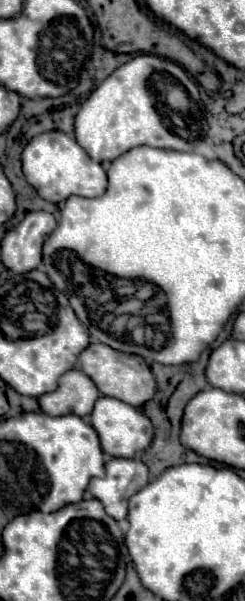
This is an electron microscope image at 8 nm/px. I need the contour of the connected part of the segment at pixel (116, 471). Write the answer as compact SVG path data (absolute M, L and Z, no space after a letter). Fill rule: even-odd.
M112 459L106 463L106 475L94 477L88 491L102 501L112 519L120 521L128 515L128 499L150 481L148 467L138 459Z

